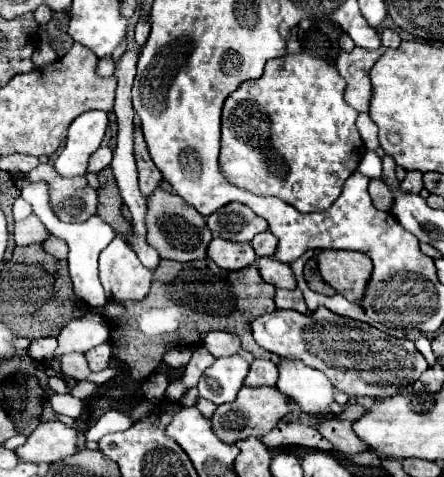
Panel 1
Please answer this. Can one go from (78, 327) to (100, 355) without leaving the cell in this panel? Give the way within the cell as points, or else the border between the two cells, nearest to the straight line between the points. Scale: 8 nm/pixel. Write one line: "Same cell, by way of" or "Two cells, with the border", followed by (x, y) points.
Two cells, with the border (84, 353), (91, 350), (91, 348), (98, 346), (100, 343), (111, 340)

